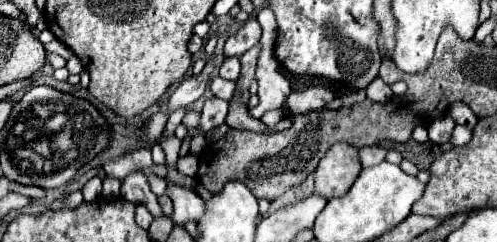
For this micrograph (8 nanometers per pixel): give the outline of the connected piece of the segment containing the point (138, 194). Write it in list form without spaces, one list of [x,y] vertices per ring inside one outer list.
[[[130,173],[130,177],[124,177],[120,193],[126,201],[144,203],[148,207],[148,211],[152,213],[152,217],[162,217],[164,215],[158,201],[156,201],[156,195],[148,187],[148,181],[146,181],[144,173]]]

